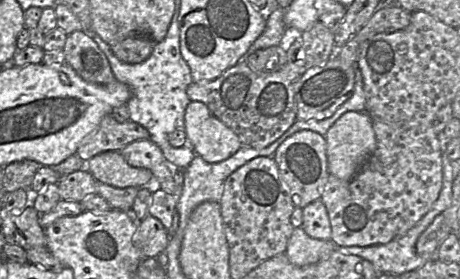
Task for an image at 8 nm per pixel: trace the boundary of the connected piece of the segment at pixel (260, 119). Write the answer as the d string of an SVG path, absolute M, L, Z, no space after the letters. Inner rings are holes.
M241 60L214 80L193 81L186 92L191 101L204 103L216 118L228 126L238 136L243 147L265 148L280 138L297 120L295 104L297 82L308 69L308 63L304 67L297 67L287 62L274 73L257 74Z

